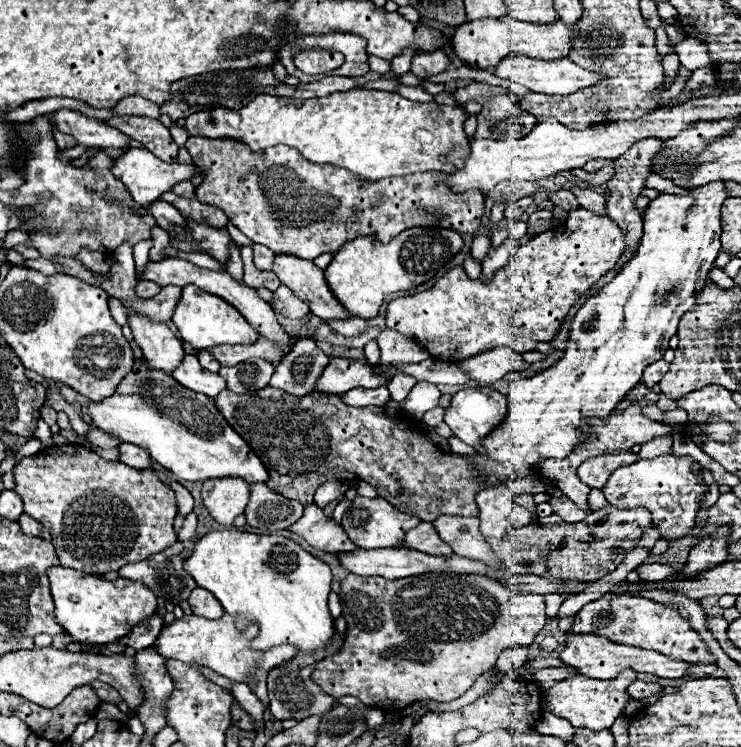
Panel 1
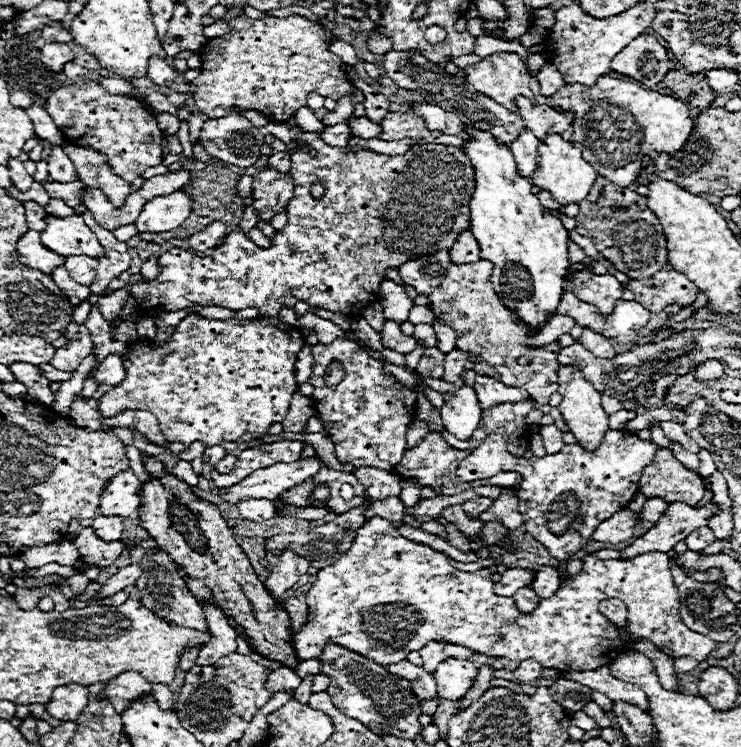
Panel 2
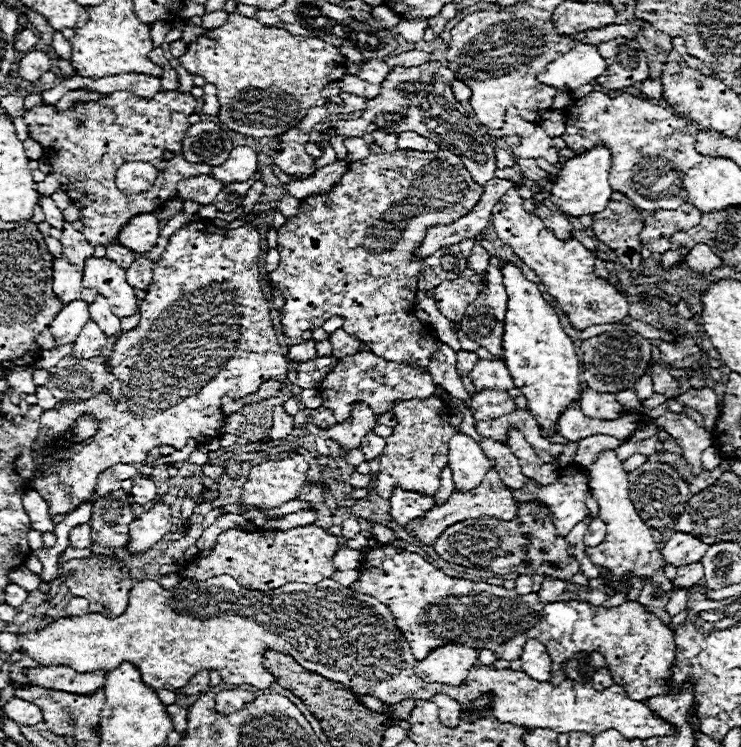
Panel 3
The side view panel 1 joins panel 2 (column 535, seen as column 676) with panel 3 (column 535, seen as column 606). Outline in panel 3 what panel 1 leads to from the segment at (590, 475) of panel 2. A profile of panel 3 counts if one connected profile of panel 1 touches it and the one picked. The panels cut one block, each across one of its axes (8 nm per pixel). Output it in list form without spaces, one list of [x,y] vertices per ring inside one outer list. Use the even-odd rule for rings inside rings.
[[[568,466],[560,472],[560,478],[548,486],[528,482],[524,490],[514,490],[516,500],[520,502],[540,502],[550,508],[552,522],[560,536],[566,536],[580,520],[588,518],[586,496],[588,482],[578,466]]]

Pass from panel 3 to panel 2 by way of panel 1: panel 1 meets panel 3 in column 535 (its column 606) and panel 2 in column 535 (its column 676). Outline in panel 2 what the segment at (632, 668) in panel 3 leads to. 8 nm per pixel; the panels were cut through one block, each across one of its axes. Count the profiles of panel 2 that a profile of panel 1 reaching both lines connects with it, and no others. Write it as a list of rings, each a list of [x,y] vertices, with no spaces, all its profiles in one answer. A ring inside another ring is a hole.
[[[380,516],[366,522],[356,532],[356,538],[348,552],[344,552],[332,566],[326,566],[318,572],[316,582],[306,594],[308,622],[300,626],[300,630],[292,636],[292,646],[296,650],[298,662],[320,656],[326,644],[338,644],[376,664],[388,666],[404,660],[408,652],[424,648],[428,640],[448,640],[448,644],[460,644],[464,648],[470,648],[472,652],[496,658],[508,658],[514,662],[534,658],[546,668],[570,668],[584,672],[612,664],[616,656],[626,650],[618,642],[618,628],[608,624],[608,620],[598,612],[598,602],[604,598],[622,600],[628,606],[628,632],[640,638],[648,638],[666,656],[690,656],[702,662],[716,648],[710,638],[688,630],[682,622],[680,596],[670,572],[668,554],[646,552],[632,560],[598,560],[596,554],[588,554],[584,558],[584,568],[576,576],[568,578],[552,598],[540,600],[534,614],[524,616],[518,612],[514,598],[494,594],[494,582],[488,568],[482,568],[478,572],[460,572],[450,564],[448,556],[434,552],[428,546],[406,540],[404,536],[400,536],[398,528],[394,528]]]

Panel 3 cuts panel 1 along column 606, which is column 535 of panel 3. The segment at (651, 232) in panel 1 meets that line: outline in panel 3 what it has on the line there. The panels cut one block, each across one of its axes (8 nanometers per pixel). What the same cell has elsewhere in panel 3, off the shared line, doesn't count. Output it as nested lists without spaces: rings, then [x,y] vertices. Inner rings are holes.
[[[514,264],[502,266],[504,288],[508,294],[508,320],[504,320],[502,358],[512,372],[514,386],[520,388],[528,400],[528,410],[536,414],[546,436],[556,434],[554,422],[574,400],[580,398],[580,362],[572,338],[564,332],[558,312],[542,298],[538,286],[522,274]]]

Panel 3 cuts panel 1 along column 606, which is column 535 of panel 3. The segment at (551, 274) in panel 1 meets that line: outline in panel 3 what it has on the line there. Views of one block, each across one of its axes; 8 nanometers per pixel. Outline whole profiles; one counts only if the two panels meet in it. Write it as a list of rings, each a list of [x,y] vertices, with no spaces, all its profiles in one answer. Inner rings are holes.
[[[510,188],[492,212],[492,224],[496,228],[498,238],[512,246],[514,254],[518,254],[540,278],[548,292],[558,300],[558,306],[568,314],[574,328],[584,330],[594,324],[610,324],[622,322],[628,316],[628,302],[608,280],[598,280],[594,276],[594,256],[578,242],[562,242],[558,240],[540,218],[526,212],[522,208],[522,198],[518,188]]]

